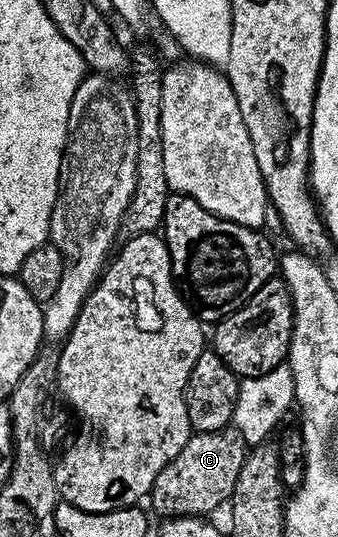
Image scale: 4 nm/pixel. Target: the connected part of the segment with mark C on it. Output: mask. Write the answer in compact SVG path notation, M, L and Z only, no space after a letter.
M230 425L221 431L199 431L190 434L187 445L161 470L153 481L151 500L161 517L191 515L205 517L221 502L224 504L235 489L239 469L247 454L245 438Z

